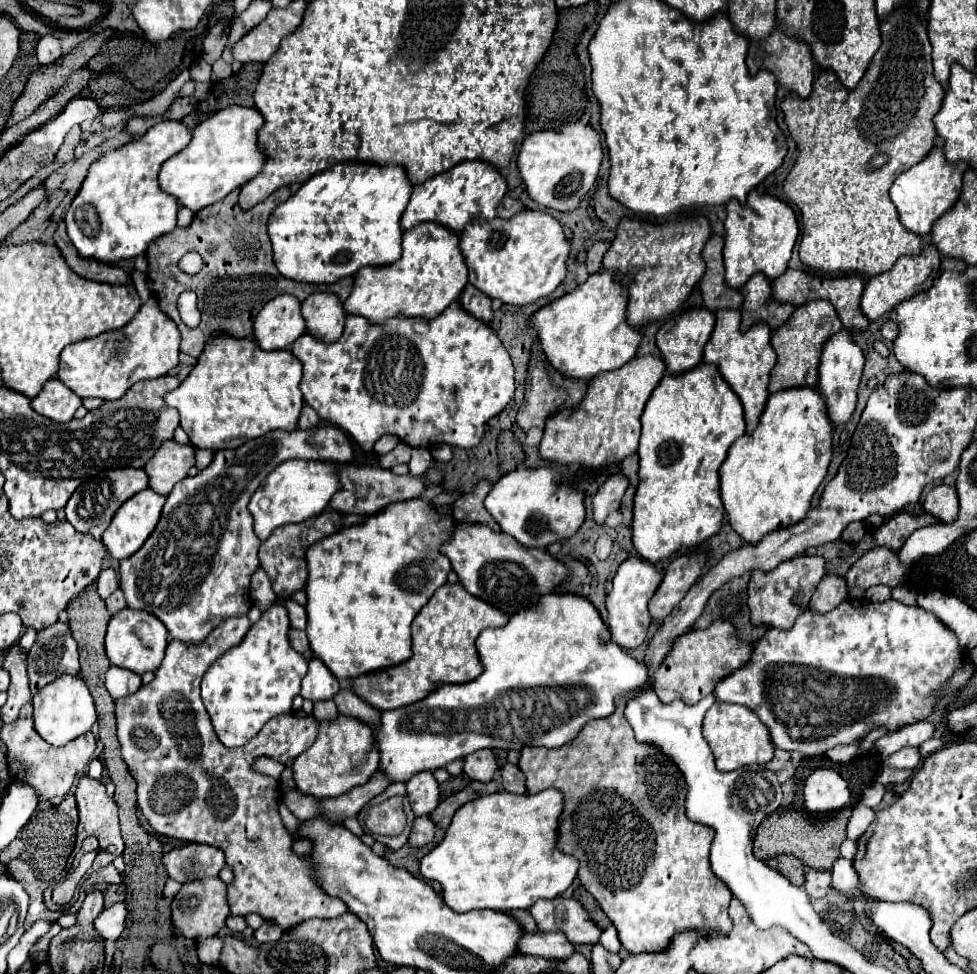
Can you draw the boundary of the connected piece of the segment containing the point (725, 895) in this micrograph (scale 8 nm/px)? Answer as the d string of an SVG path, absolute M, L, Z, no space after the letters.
M617 698L617 710L609 718L587 722L573 742L567 742L557 750L537 746L523 748L517 766L527 778L527 792L537 794L545 788L561 790L563 812L557 830L557 850L579 860L577 878L599 902L617 928L621 944L631 954L655 954L667 950L669 940L673 940L675 934L689 930L707 936L713 932L726 934L732 929L728 907L733 896L709 866L709 846L715 832L709 826L687 820L685 782L679 770L655 746L639 744L635 740L623 710L625 698Z

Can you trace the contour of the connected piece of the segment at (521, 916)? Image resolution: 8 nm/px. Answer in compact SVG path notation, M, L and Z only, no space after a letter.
M519 909L519 910L509 911L506 913L511 916L515 916L515 918L517 918L517 920L519 920L519 922L523 924L523 927L525 928L526 931L532 933L539 931L536 922L531 916L531 914L529 913L529 911Z

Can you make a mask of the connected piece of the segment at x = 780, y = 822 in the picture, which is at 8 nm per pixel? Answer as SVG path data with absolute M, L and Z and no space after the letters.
M785 808L775 810L757 828L755 856L759 860L769 860L773 856L791 854L813 870L831 870L833 862L839 858L839 846L847 838L845 836L847 820L849 818L795 818L795 816L787 818Z

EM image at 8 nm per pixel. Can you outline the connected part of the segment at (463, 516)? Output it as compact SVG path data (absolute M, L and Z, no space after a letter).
M481 480L477 484L477 488L471 494L461 496L455 504L453 504L453 518L457 522L469 522L469 524L485 524L489 526L493 532L501 532L499 524L487 514L483 500L489 494L491 484L487 480Z

